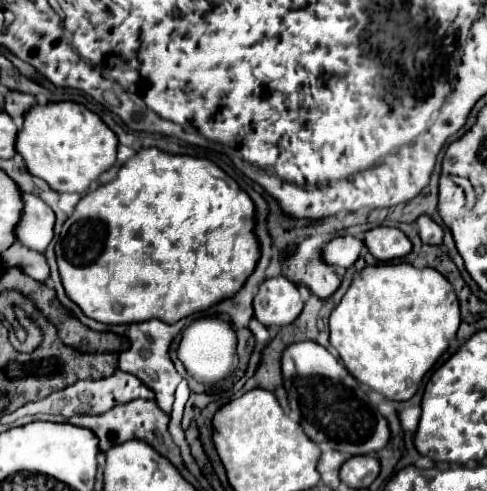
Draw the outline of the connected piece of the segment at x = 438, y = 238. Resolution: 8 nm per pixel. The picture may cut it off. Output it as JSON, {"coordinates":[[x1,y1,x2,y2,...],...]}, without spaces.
{"coordinates":[[421,216,417,220,417,226,419,226,419,236,425,244,439,246,443,242,443,228,437,222,433,222,429,216]]}

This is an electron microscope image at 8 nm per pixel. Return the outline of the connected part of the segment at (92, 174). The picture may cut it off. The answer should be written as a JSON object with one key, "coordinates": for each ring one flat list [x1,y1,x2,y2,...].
{"coordinates":[[47,102,35,104,25,114,21,132,17,134,17,152,23,156,31,176,49,184,51,190,85,192,93,180,115,164,117,136,103,124,103,120,77,102]]}

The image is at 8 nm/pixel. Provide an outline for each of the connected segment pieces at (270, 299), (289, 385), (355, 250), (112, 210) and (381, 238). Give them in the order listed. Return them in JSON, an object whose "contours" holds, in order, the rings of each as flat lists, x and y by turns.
{"contours":[[[285,276,267,278,261,282,253,300,255,318,265,326,287,326,303,310,303,300,297,286]],[[311,340,287,346,281,356,281,372,289,406,299,414,299,424,313,442,347,456,375,454,385,448,389,442,387,420,369,404,367,394,327,348]],[[341,236,327,242,327,246,321,250,321,258,325,264,335,266,337,270,345,270,359,258,361,250,363,250,361,240,353,236]],[[141,148,135,156,131,156,117,172,117,178,109,184,103,184,101,188,85,194,77,204,73,214,63,222,59,240,55,244,55,256,59,266,59,276,65,288,65,294,73,298,73,302,87,314,89,318,103,322,103,324,127,324,129,320,149,320,149,318,161,318,163,322,175,324,181,318,207,310,209,306,231,298,249,278,249,274,255,270,255,264,259,260,259,242,255,238,255,206,251,198,239,188,239,184,227,176,217,164,205,158,193,158,193,156,181,156,181,154,167,154,159,148]],[[377,226,369,232,365,232,363,242,365,242,367,250,371,252,371,256,377,260,401,258,411,250,409,238,399,228]]]}

